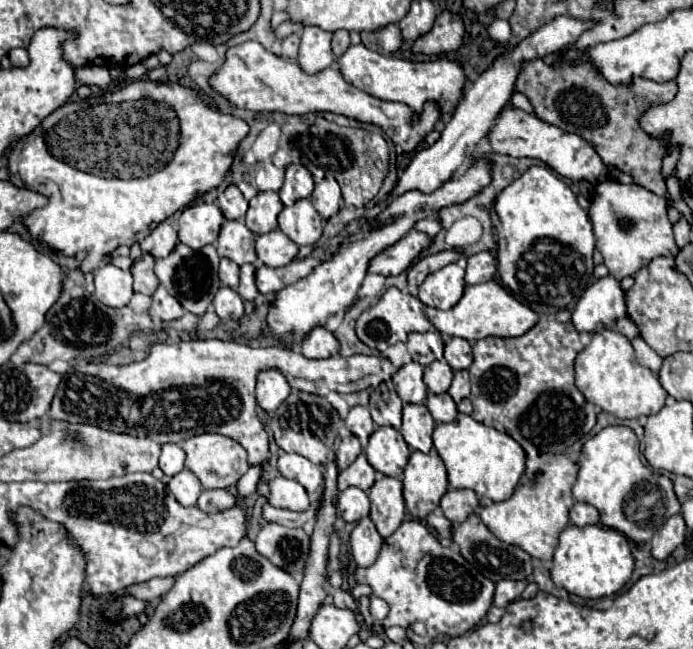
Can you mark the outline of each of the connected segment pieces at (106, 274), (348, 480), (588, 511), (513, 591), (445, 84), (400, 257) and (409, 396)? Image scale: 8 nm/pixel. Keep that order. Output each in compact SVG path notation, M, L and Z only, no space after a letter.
M111 263L103 265L95 275L95 297L109 307L125 307L133 295L133 277Z
M361 453L345 471L339 473L337 477L337 489L345 491L347 487L359 487L365 493L369 493L371 485L375 483L375 469L369 465L365 453Z
M575 503L573 509L569 511L569 521L579 527L595 525L595 523L599 523L599 511L587 503Z
M499 581L495 585L495 597L493 597L493 605L495 607L505 607L507 603L515 601L521 597L523 589L525 589L527 581Z
M351 45L341 57L339 57L339 67L343 77L355 85L357 89L383 99L383 101L395 101L395 103L405 103L411 107L417 115L423 111L423 105L427 101L433 101L439 105L441 119L439 123L449 123L453 117L453 111L463 95L463 85L465 85L465 73L463 67L455 61L449 59L435 59L435 61L405 61L397 57L387 57L381 55L373 49L367 49L365 45Z
M411 229L403 239L399 239L395 245L381 251L369 265L369 273L379 273L385 277L399 275L407 267L411 267L413 259L419 257L419 253L431 245L431 237L427 233L421 233L417 229Z
M419 363L403 365L393 375L393 383L405 403L423 403L427 397L427 387L423 383L423 367Z

